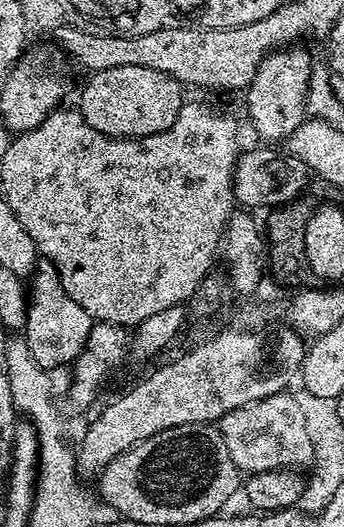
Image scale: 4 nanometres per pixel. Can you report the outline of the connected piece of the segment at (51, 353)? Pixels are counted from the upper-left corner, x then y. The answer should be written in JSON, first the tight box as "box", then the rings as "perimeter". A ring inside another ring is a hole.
{"box":[24,260,94,370],"perimeter":[[[45,260],[37,263],[36,271],[33,272],[30,280],[28,297],[28,314],[24,327],[24,335],[27,338],[27,346],[30,348],[31,357],[40,366],[49,370],[55,370],[55,368],[64,364],[71,365],[80,356],[80,353],[83,352],[85,342],[88,341],[89,332],[94,323],[92,316],[88,315],[86,310],[83,310],[78,302],[70,298],[66,290],[62,287],[55,266]]]}

